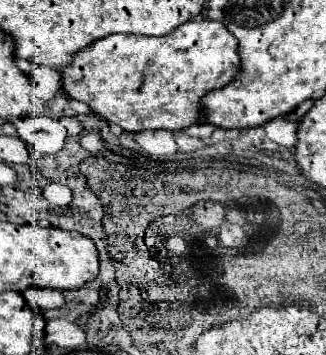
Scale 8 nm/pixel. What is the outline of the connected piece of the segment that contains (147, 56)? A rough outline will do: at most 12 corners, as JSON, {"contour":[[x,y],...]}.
{"contour":[[212,19],[110,35],[58,71],[62,91],[138,133],[182,131],[238,75]]}

